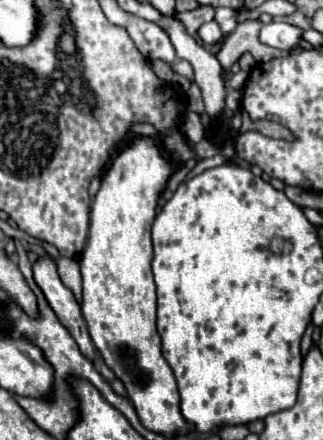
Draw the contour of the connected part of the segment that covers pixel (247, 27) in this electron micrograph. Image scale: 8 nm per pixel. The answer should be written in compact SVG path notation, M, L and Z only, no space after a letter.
M249 19L237 25L237 29L229 35L229 39L223 43L221 53L217 53L217 59L225 71L225 81L233 77L233 63L237 63L237 59L249 51L253 55L255 61L271 61L273 57L283 57L289 55L289 51L281 51L269 45L259 43L259 29L261 23L257 19Z

